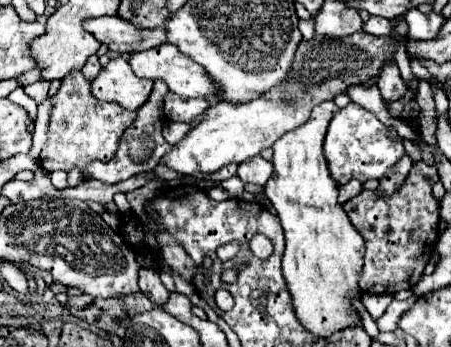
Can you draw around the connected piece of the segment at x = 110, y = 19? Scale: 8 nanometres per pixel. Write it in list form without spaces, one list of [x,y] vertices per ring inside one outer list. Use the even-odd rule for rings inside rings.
[[[105,16],[105,18],[89,18],[85,20],[85,30],[101,44],[105,44],[109,50],[115,52],[141,52],[155,46],[161,46],[167,36],[165,28],[153,28],[153,30],[137,30],[133,24],[117,18],[117,16]]]

